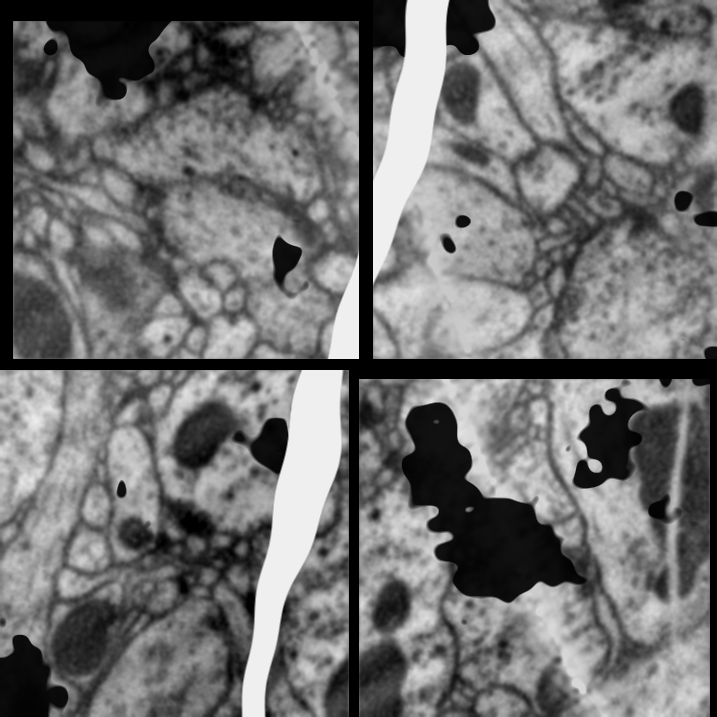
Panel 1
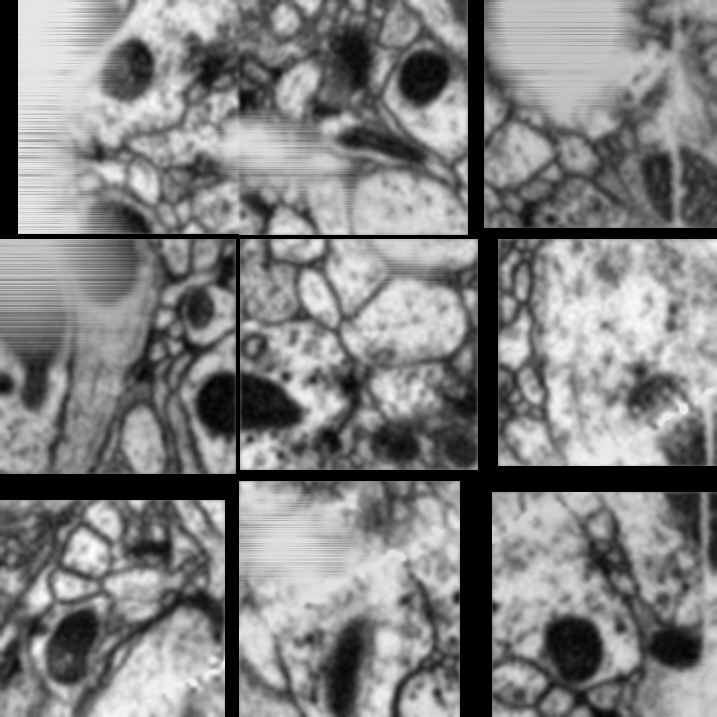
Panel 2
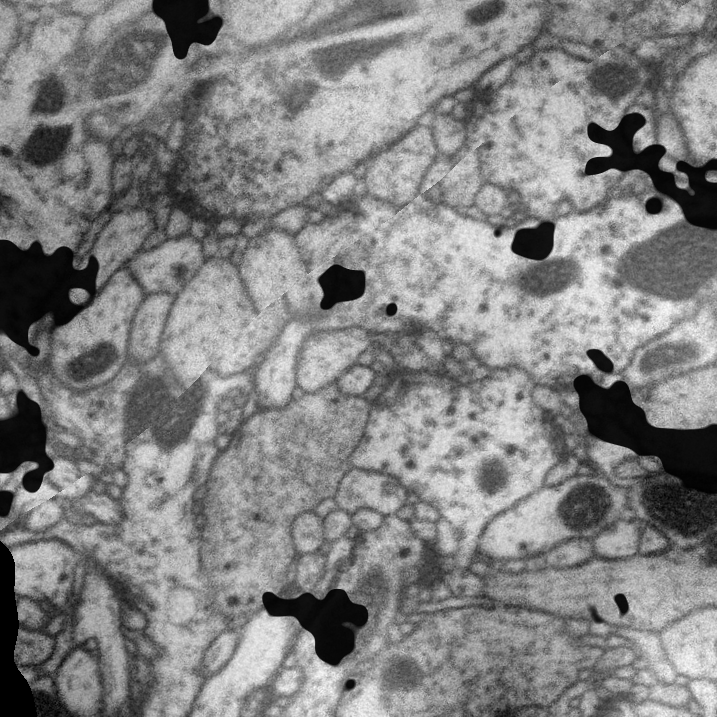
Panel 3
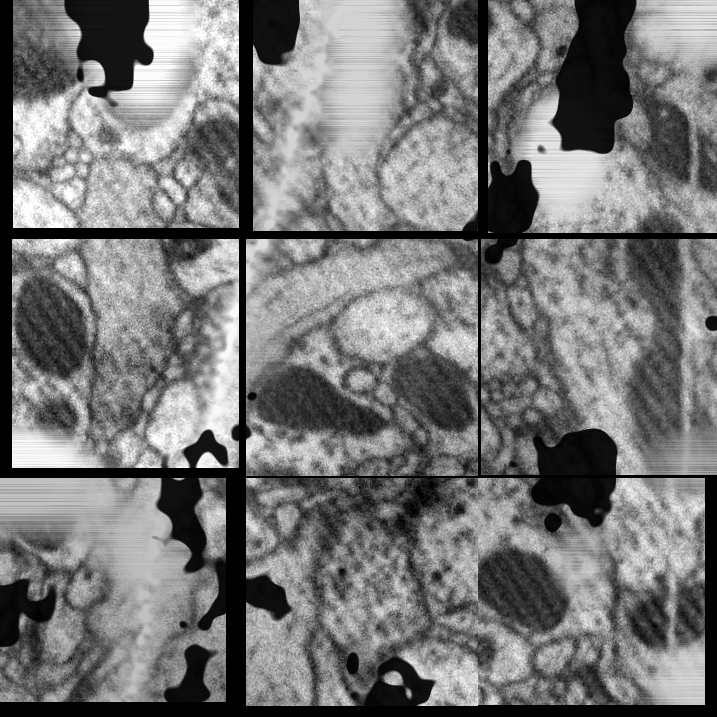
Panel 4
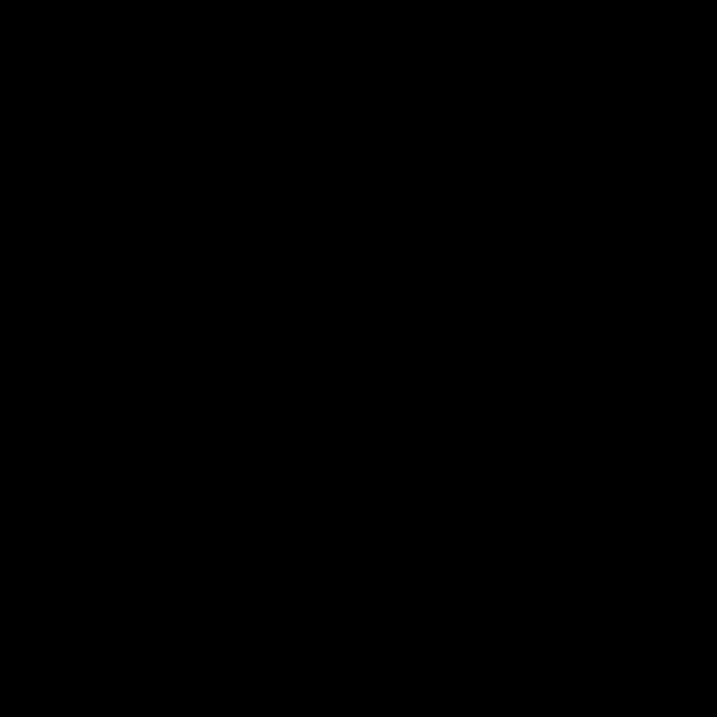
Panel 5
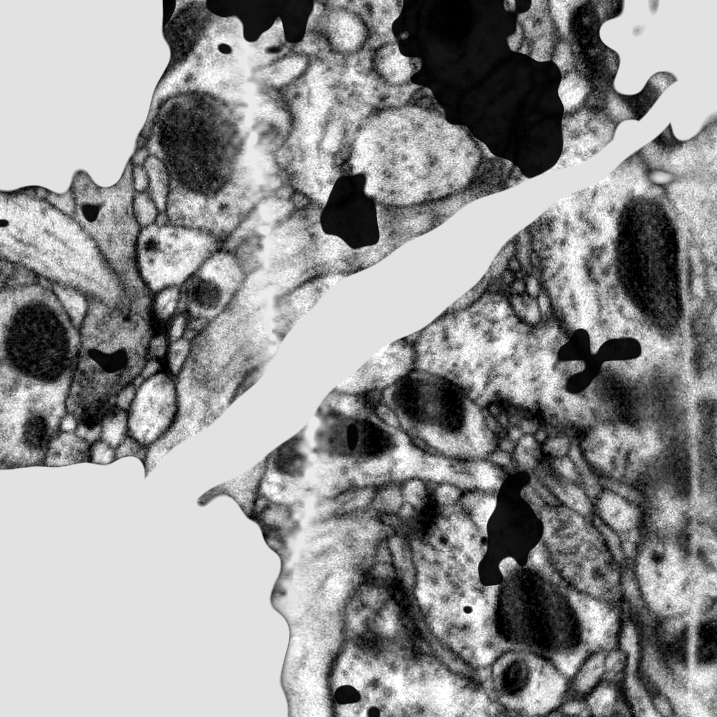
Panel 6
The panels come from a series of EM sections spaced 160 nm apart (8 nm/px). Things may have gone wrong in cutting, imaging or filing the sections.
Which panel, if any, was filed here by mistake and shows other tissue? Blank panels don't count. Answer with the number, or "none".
none

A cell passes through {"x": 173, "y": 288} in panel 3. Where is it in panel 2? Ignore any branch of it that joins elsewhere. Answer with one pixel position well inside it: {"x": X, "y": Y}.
{"x": 510, "y": 159}

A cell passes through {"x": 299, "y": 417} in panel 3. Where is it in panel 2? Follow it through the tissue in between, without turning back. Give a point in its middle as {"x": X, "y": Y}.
{"x": 227, "y": 207}

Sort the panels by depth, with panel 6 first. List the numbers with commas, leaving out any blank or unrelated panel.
6, 4, 2, 1, 3

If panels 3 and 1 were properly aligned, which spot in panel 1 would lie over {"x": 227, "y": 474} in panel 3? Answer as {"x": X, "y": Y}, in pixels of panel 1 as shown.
{"x": 281, "y": 213}

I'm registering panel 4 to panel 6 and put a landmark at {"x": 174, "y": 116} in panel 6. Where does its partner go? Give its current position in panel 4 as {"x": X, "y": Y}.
{"x": 199, "y": 123}

